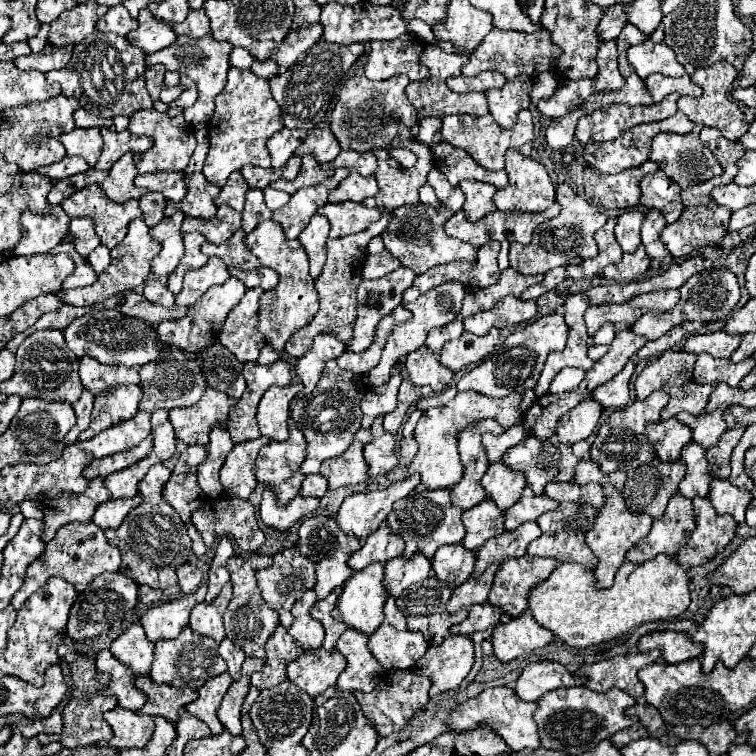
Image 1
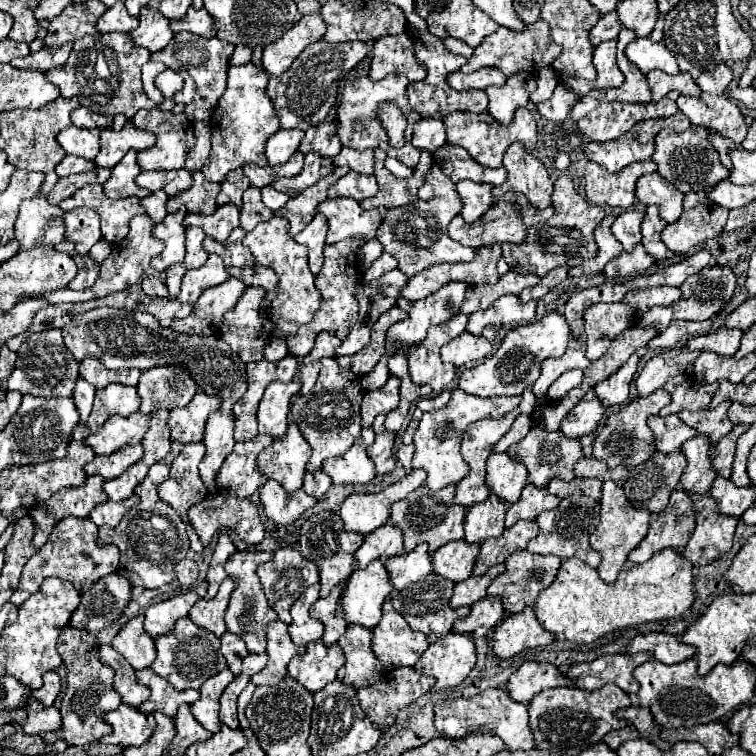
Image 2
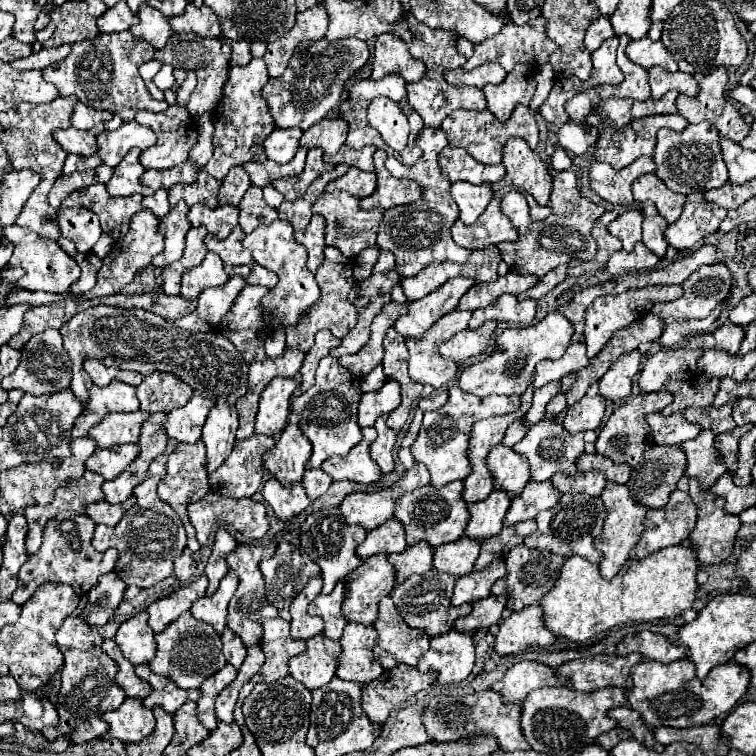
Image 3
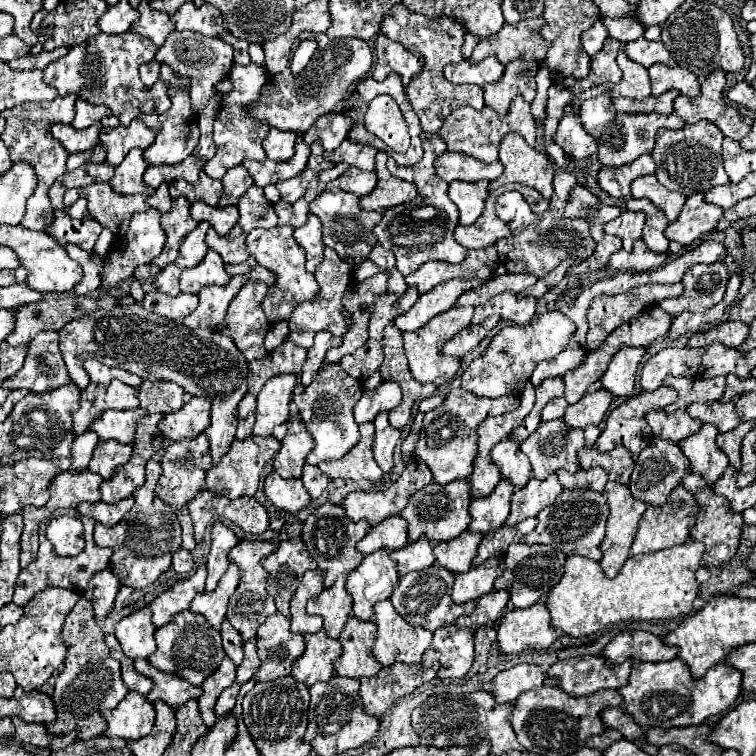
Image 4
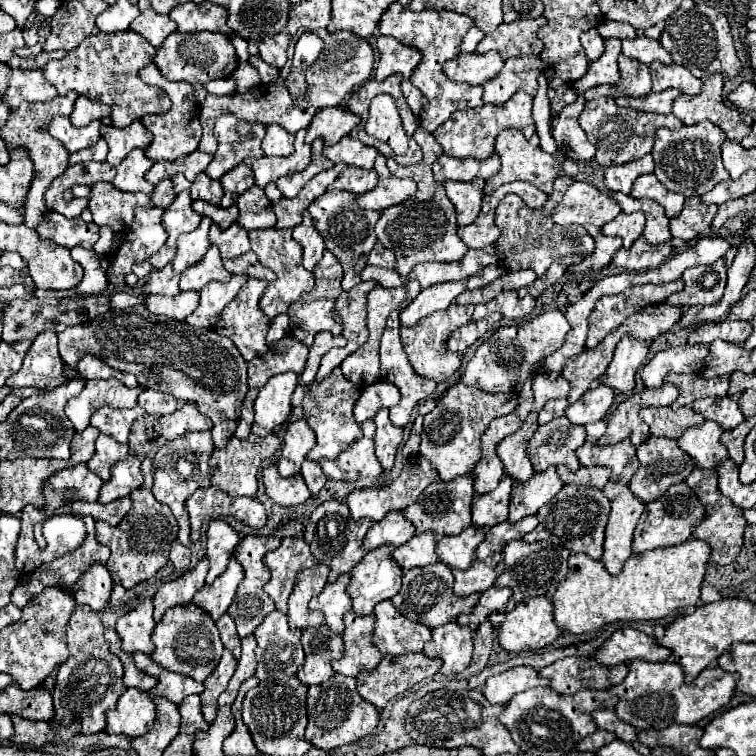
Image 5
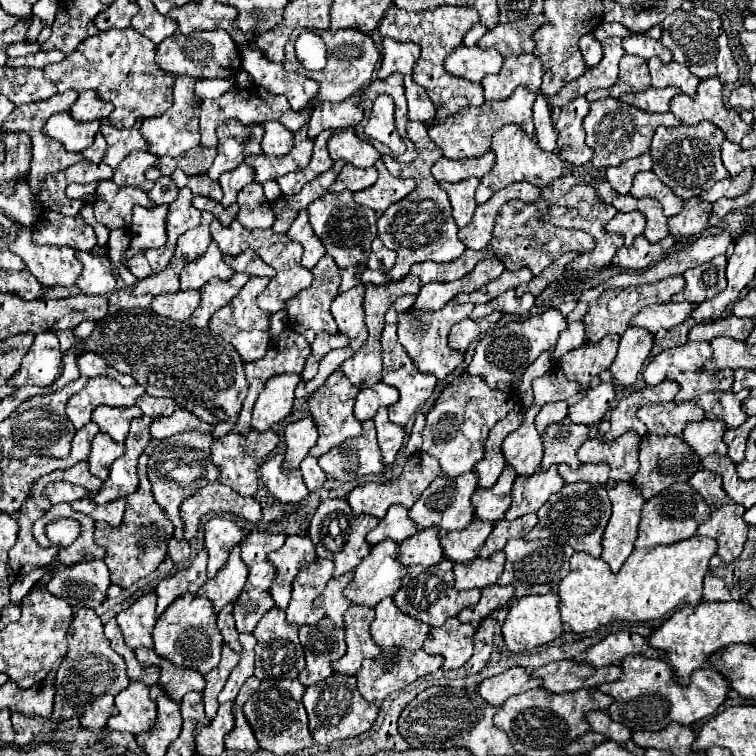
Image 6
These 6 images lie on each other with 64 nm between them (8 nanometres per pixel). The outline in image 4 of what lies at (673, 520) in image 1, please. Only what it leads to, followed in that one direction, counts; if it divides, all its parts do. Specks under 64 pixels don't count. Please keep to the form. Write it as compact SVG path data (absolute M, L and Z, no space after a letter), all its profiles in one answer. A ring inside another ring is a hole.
M680 484L676 486L670 494L668 494L668 500L666 504L662 506L648 506L646 512L642 514L640 518L640 524L638 524L638 532L634 536L634 542L632 542L632 548L630 552L632 554L644 554L644 552L654 552L654 550L664 550L664 548L672 548L676 544L682 544L690 538L690 530L694 528L696 524L696 514L698 514L698 504L694 506L694 496Z

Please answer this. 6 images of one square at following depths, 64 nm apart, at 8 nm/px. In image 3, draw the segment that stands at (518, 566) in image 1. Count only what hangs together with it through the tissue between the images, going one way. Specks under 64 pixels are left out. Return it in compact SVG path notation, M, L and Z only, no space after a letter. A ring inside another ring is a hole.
M524 544L514 546L506 556L506 574L494 582L492 594L508 596L510 610L522 610L524 606L536 604L558 580L562 562L564 562L564 556L552 554L550 550L536 550L536 548L528 548Z

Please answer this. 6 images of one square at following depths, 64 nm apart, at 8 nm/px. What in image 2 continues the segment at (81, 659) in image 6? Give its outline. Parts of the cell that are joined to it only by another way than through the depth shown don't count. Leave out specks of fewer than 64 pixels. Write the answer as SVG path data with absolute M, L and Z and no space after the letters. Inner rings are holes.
M66 624L58 636L56 648L66 666L66 690L64 690L62 702L60 702L62 728L58 730L58 734L68 744L76 744L76 746L88 744L92 740L100 740L102 736L112 732L108 722L104 722L102 714L116 710L122 704L120 694L112 686L114 670L100 662L100 656L98 656L100 646L98 646L94 634L90 634L86 630Z

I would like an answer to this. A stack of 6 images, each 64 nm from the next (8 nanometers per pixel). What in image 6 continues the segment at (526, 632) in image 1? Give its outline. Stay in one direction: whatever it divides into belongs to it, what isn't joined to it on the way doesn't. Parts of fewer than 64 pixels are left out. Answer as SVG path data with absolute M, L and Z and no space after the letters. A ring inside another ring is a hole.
M548 592L542 596L524 596L516 600L510 606L510 614L502 626L502 636L512 652L524 652L536 646L544 646L556 640L562 632L564 632L564 624L560 620L560 596L556 592Z

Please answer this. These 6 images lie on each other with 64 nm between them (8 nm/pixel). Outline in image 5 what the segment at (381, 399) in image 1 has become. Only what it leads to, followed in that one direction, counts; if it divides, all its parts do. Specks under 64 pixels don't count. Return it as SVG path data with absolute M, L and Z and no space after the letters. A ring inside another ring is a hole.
M376 382L372 386L366 386L354 406L354 418L358 424L362 424L368 418L374 418L380 408L392 408L400 402L400 392L390 382Z

